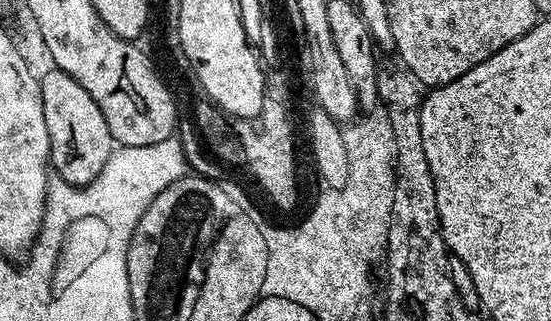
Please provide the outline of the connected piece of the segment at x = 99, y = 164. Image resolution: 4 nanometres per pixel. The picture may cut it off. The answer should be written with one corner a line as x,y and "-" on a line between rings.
57,69
41,81
44,125
48,125
50,162
57,178
68,181
73,187
87,187
104,169
108,157
116,150
108,121
100,113
100,105
88,97
88,92
68,73

